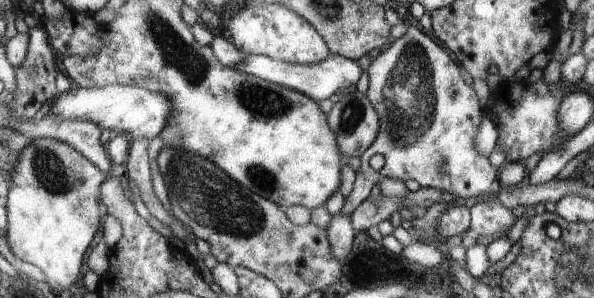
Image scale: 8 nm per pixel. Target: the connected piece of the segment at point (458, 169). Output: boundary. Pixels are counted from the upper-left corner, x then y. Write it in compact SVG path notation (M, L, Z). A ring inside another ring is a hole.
M410 20L408 33L404 37L395 38L382 49L366 72L369 77L366 94L380 115L382 125L377 139L361 155L361 165L355 170L356 180L351 193L345 198L342 215L351 215L360 202L370 196L372 187L384 178L401 179L403 182L414 179L421 186L444 189L446 193L450 191L456 200L475 198L490 191L492 183L497 181L499 171L492 167L489 157L477 147L477 135L481 132L484 117L478 103L479 97L476 97L477 91L464 83L458 63L442 45L432 39L432 35L424 35L424 31L414 27L414 21ZM374 155L384 157L384 166L379 171L370 166L370 159Z

